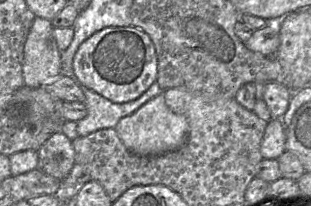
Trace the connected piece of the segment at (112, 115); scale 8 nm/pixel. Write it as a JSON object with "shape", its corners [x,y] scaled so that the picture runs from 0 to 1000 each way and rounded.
{"shape":[[[495,398],[450,471],[405,500],[367,500],[305,442],[260,417],[273,456],[273,519],[280,558],[248,587],[248,641],[257,665],[273,665],[305,636],[370,621],[379,592],[441,539],[489,476],[527,447]]]}

